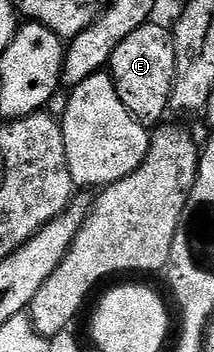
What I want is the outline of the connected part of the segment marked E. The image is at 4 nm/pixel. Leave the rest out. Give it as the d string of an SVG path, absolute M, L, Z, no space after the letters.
M149 22L134 30L134 34L130 34L130 38L126 38L118 50L114 50L110 65L110 75L116 84L118 98L122 98L132 117L145 126L159 125L167 117L164 115L169 115L176 73L174 38L167 27L156 23Z

